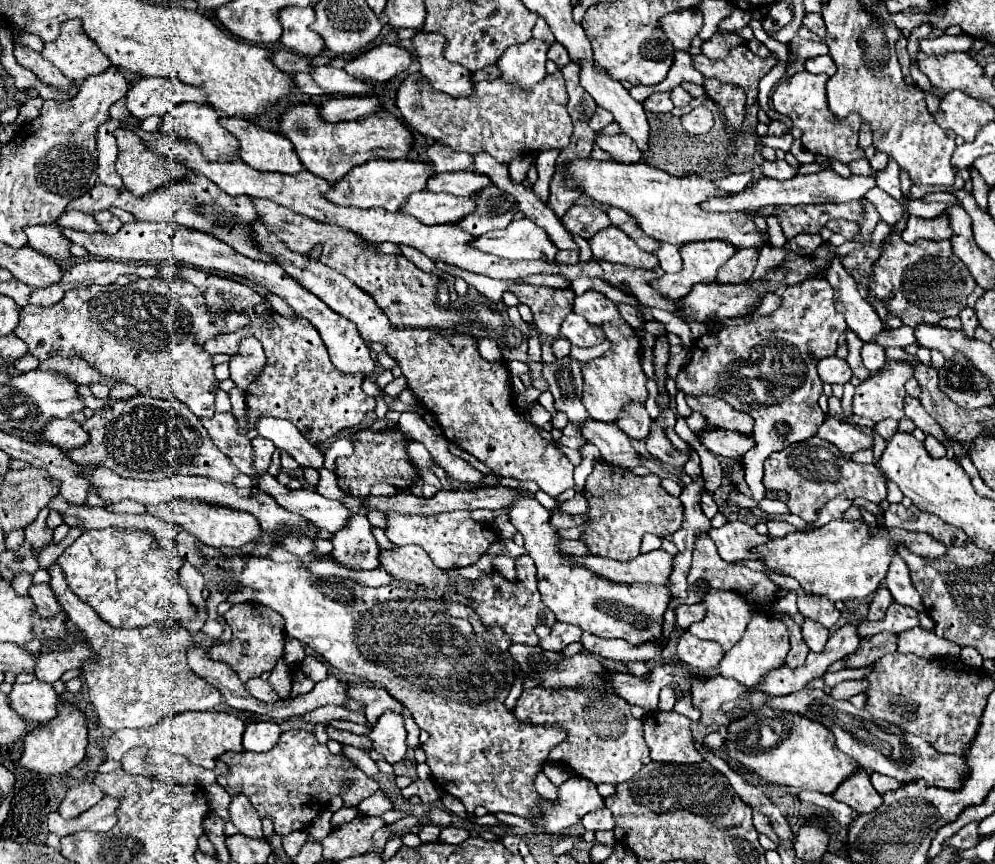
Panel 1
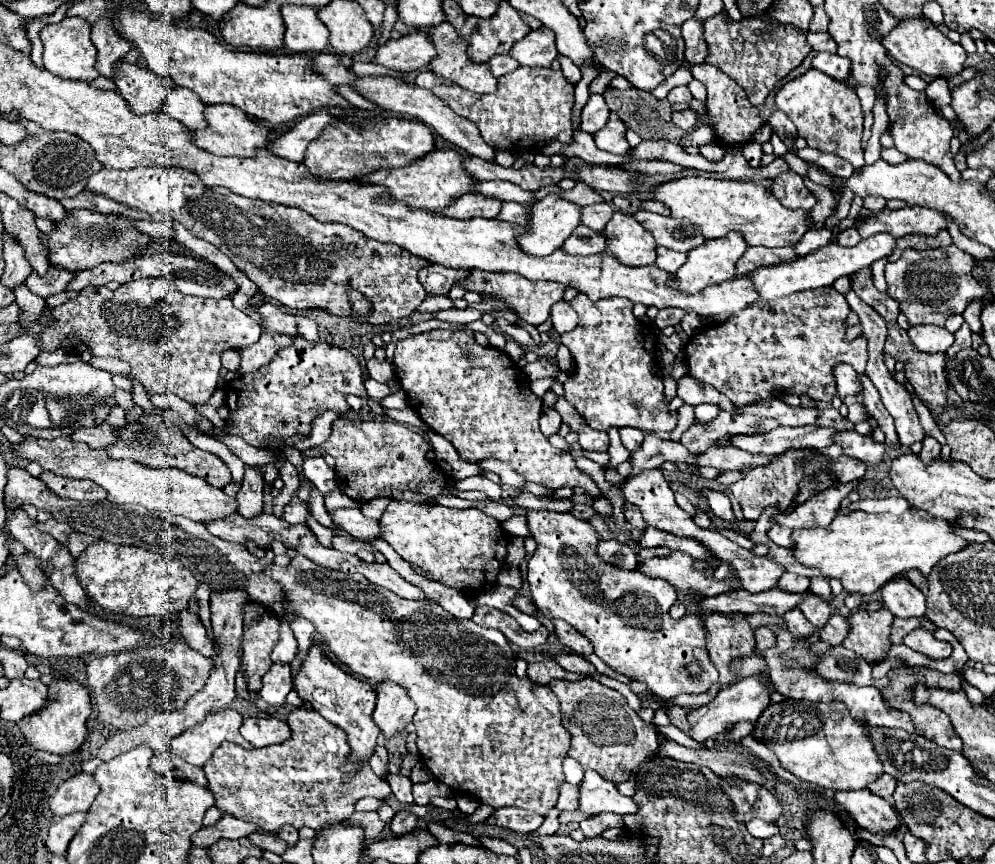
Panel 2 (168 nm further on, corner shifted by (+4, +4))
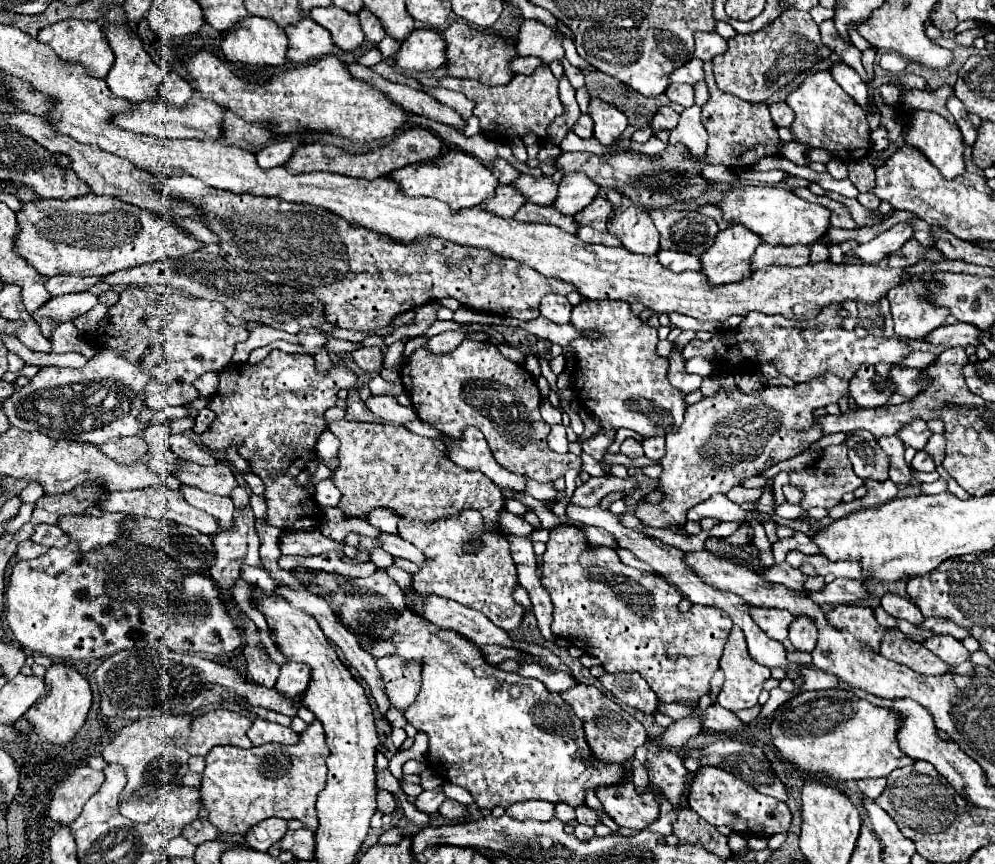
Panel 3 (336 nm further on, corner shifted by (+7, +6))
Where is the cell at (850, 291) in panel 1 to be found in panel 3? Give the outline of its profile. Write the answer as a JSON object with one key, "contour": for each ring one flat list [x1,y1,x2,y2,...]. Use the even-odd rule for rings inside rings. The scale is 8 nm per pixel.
{"contour":[[915,420,915,422,911,422,911,424,905,424,905,426,899,430,897,436,903,440,905,446,911,446,911,448,915,448,915,450,923,450,925,444,927,444,927,440,929,440,929,436,931,436,931,430,929,430,927,422]]}

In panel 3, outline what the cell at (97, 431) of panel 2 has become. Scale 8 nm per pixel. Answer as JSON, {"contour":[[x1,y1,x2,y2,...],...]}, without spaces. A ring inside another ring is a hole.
{"contour":[[133,436,133,438,113,438,105,444,101,444,99,450,103,454,107,454,111,460,129,466,129,464,135,464,135,462,143,462,149,446,143,438]]}

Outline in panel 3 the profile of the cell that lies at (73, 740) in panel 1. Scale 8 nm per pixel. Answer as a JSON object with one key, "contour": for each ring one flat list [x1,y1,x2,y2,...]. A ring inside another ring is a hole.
{"contour":[[53,664,45,674,45,694,29,708,25,720,33,726,33,732,53,744,63,744,71,740,83,726,87,712,91,708,91,686,89,682,73,668,65,664]]}

